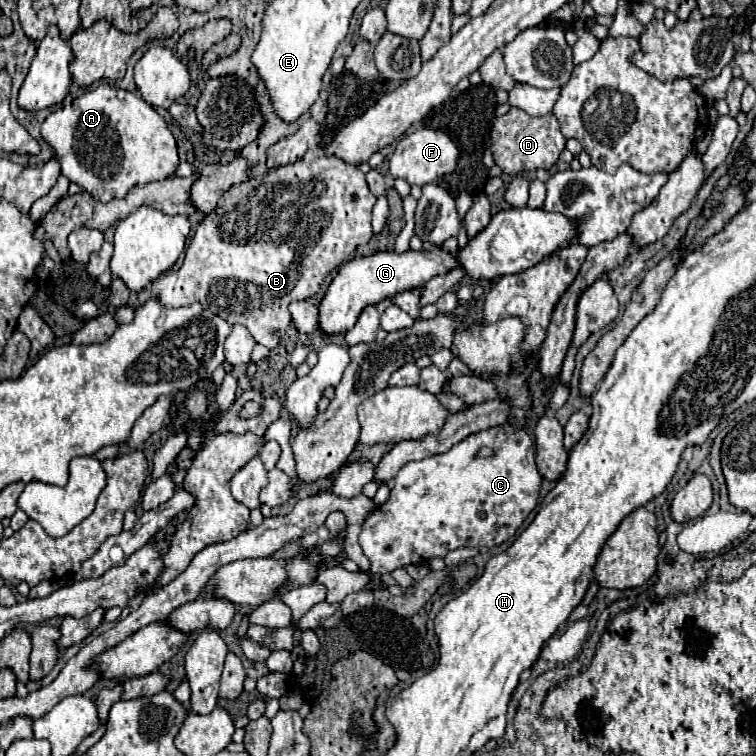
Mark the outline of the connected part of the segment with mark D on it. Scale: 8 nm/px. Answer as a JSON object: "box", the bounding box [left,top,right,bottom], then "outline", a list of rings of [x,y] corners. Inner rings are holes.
{"box":[490,107,566,177],"outline":[[[512,107],[506,115],[498,117],[492,133],[490,133],[490,149],[494,155],[494,163],[506,173],[516,177],[524,171],[536,171],[536,169],[550,169],[556,161],[562,149],[566,147],[566,137],[560,133],[560,125],[552,113],[544,117],[530,117],[526,111]]]}

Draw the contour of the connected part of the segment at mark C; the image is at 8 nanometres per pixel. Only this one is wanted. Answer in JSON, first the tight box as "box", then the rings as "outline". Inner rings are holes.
{"box":[360,423,542,573],"outline":[[[504,423],[500,427],[490,427],[468,435],[456,443],[450,451],[436,457],[426,457],[420,461],[406,463],[396,475],[396,487],[390,499],[376,507],[374,513],[364,523],[360,533],[360,545],[364,555],[372,563],[374,573],[390,573],[396,567],[410,563],[424,565],[432,557],[446,557],[448,551],[458,547],[494,547],[518,531],[524,519],[538,503],[542,477],[534,463],[534,443],[522,427]],[[482,447],[492,449],[492,457],[478,457]]]}

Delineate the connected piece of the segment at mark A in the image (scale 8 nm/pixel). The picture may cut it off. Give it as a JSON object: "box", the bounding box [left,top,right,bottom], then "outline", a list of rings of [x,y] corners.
{"box":[42,83,180,203],"outline":[[[106,83],[98,85],[92,91],[86,91],[82,97],[50,113],[42,125],[42,137],[54,149],[62,165],[62,175],[66,175],[72,183],[80,185],[100,203],[124,197],[134,185],[146,185],[152,181],[168,179],[176,173],[180,163],[176,139],[170,133],[166,121],[156,113],[156,109],[144,99],[140,99],[136,93],[116,89]]]}

